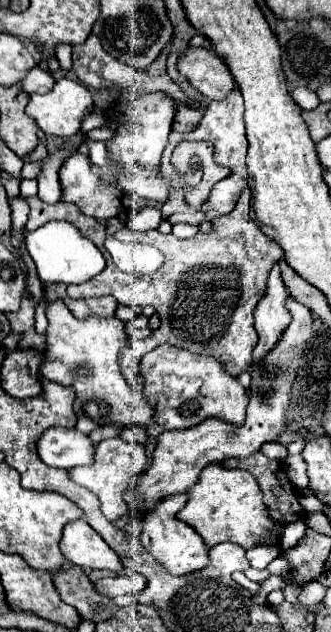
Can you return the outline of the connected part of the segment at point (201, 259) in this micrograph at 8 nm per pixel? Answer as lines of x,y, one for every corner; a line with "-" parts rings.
244,188
240,194
240,200
236,208
212,222
214,232
202,234
198,232
194,238
180,240
172,234
160,234
158,230
150,232
136,232
124,226
114,236
118,240
130,242
144,242
152,244
164,254
164,264
160,270
156,270
150,276
136,276
128,274
116,268
112,262
108,250
104,248
106,242
106,224
98,222
92,216
86,216
80,212
76,204
70,202
58,202
58,204
46,204
40,198
26,198
30,204
30,216
26,222
26,230
36,230
42,224
50,220
66,220
78,226
78,230
90,238
104,254
106,258
106,270
84,284
70,284
67,286
68,296
74,299
86,299
90,297
113,296
118,304
125,306
154,306
160,314
160,328
154,330
154,334
146,340
132,340
128,342
124,354
122,354
122,370
126,380
130,382
142,382
142,376
138,374
138,364
142,356
156,346
168,342
178,348
186,348
196,354
216,356
224,362
228,374
238,376
240,372
248,370
252,364
252,350
258,344
258,334
254,328
252,312
262,298
262,290
266,288
266,278
270,268
276,260
284,256
284,250
266,236
258,224
250,218
250,188

